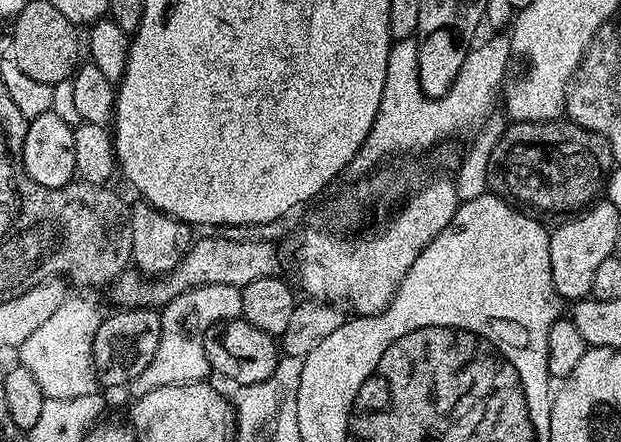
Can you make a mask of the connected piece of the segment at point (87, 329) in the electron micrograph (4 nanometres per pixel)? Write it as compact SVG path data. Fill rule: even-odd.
M69 298L22 342L18 349L19 363L30 374L46 398L82 398L82 394L97 391L96 367L94 366L94 336L102 319L99 312L88 300Z

